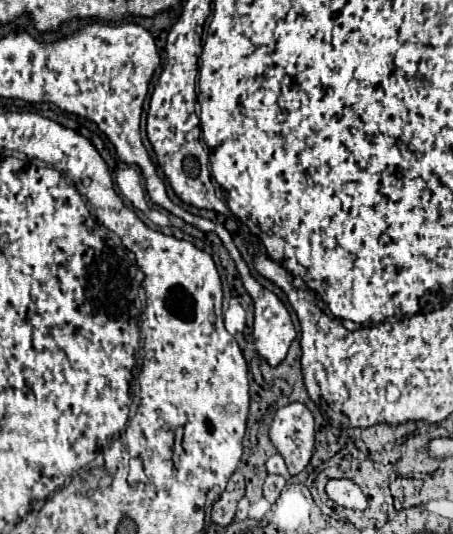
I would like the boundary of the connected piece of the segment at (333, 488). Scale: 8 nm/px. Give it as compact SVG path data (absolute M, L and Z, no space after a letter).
M330 480L326 484L328 496L340 506L350 508L350 510L368 510L368 500L362 494L362 490L352 482L352 480Z

